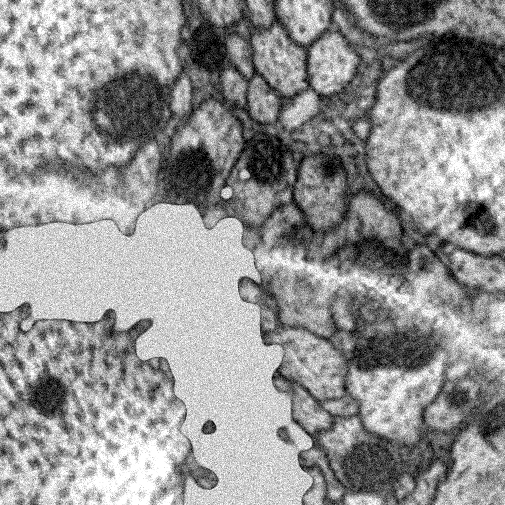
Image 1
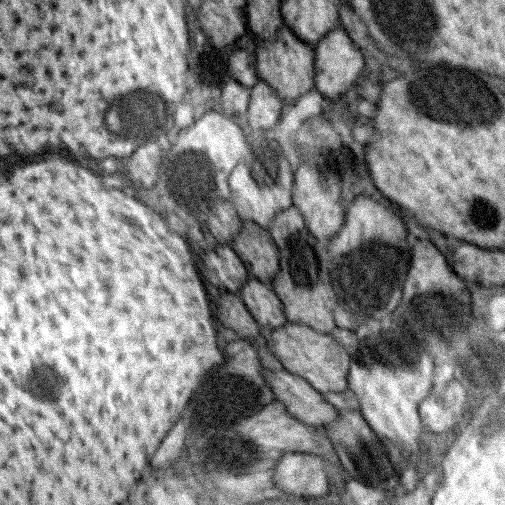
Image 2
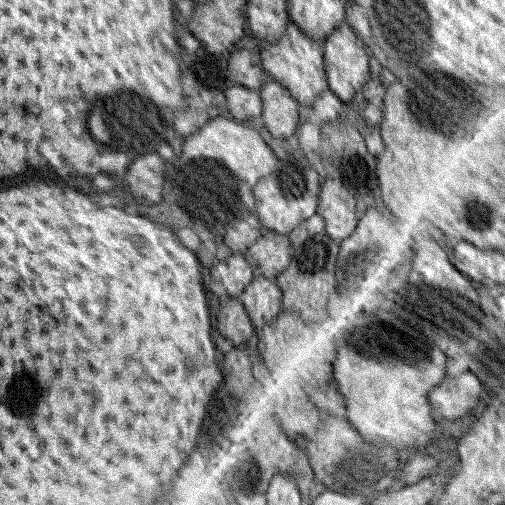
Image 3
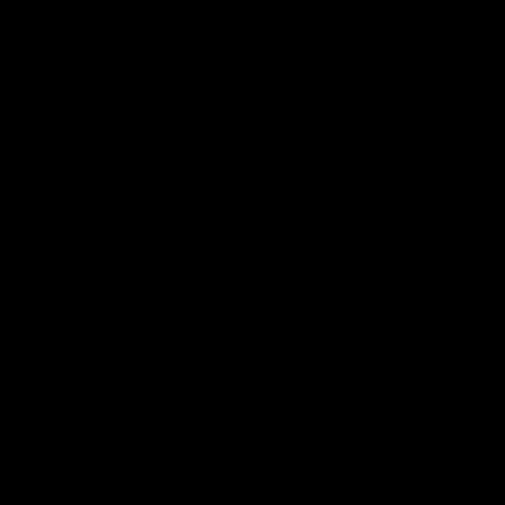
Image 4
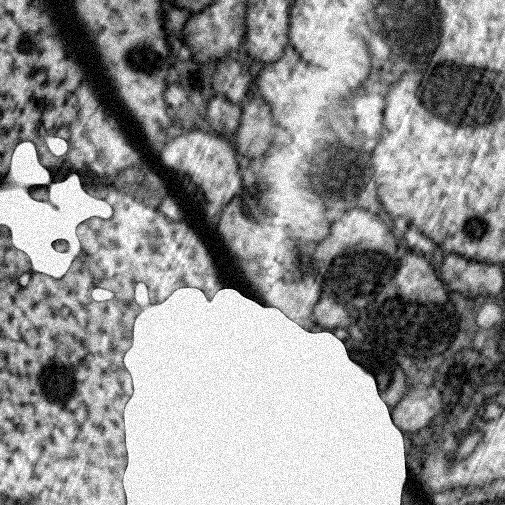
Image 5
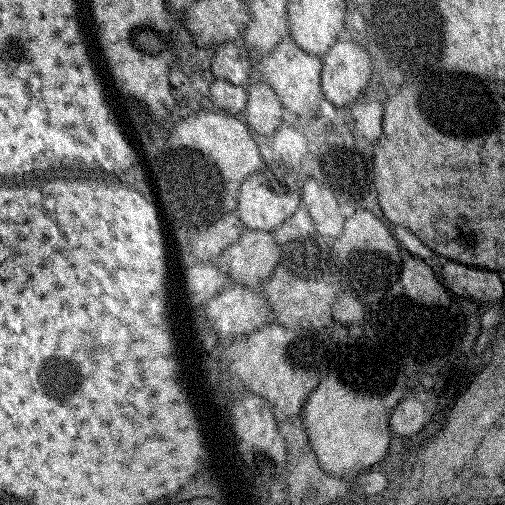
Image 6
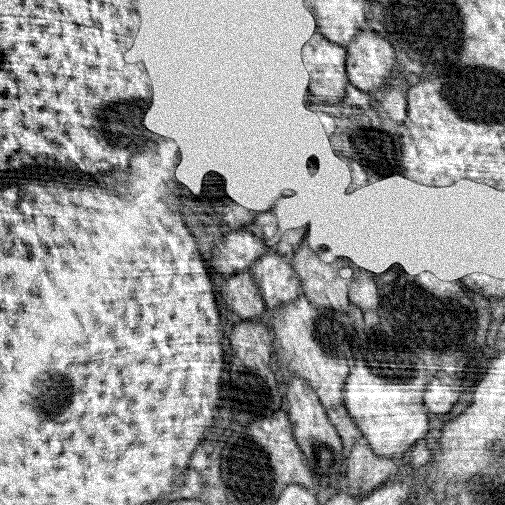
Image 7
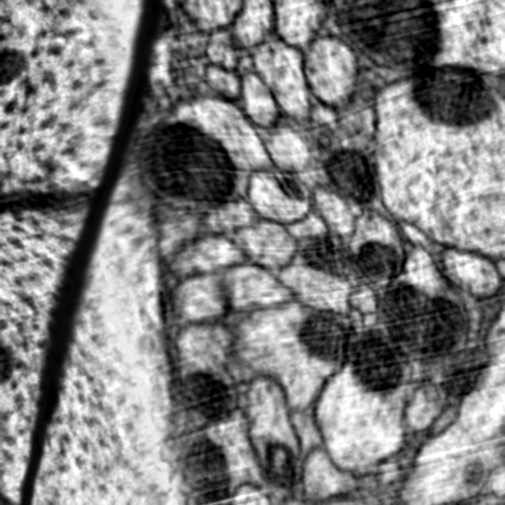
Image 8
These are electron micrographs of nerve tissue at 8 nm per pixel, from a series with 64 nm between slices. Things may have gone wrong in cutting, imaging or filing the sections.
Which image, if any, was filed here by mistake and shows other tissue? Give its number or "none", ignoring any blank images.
none

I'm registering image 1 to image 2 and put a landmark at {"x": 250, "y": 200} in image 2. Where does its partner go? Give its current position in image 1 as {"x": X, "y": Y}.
{"x": 248, "y": 202}

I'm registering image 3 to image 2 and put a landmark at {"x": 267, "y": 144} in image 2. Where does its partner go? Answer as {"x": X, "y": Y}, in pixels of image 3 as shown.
{"x": 292, "y": 151}

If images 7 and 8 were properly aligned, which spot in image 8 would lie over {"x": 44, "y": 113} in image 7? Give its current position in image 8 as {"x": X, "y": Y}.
{"x": 45, "y": 129}

